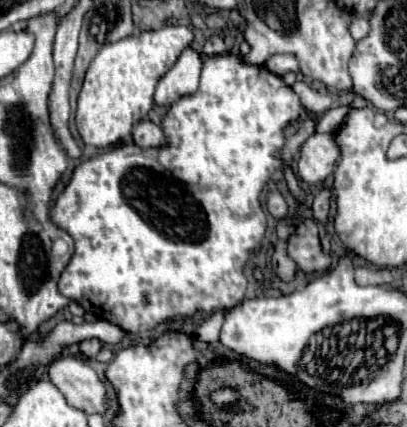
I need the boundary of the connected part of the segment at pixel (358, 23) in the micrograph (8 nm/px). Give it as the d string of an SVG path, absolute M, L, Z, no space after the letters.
M353 17L349 31L351 31L353 39L355 39L355 41L359 41L359 39L363 39L363 37L367 35L367 31L369 31L369 21L367 21L367 19L363 19L363 17Z

